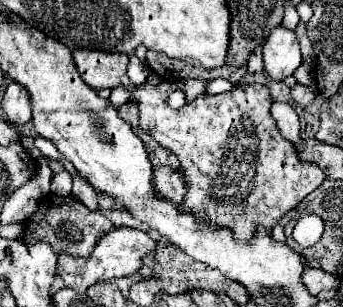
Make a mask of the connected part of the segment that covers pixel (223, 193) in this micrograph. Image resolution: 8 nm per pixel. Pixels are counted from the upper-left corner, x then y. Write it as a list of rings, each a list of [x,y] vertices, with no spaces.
[[[74,50],[74,62],[78,66],[78,72],[82,80],[92,86],[94,90],[100,88],[114,88],[118,84],[130,88],[132,100],[140,106],[140,128],[150,134],[156,142],[160,142],[166,150],[178,156],[182,164],[184,184],[188,188],[184,200],[180,202],[180,208],[184,212],[190,212],[198,224],[204,226],[216,226],[216,228],[228,228],[236,240],[250,242],[254,238],[254,230],[258,226],[266,228],[268,234],[272,234],[272,228],[278,224],[278,220],[288,214],[292,208],[296,208],[312,190],[316,190],[324,182],[324,172],[314,166],[312,162],[300,162],[298,154],[294,152],[294,144],[286,140],[272,114],[270,114],[270,92],[264,84],[248,82],[236,86],[232,92],[226,94],[204,94],[196,100],[188,102],[184,108],[174,110],[166,104],[166,98],[170,92],[177,89],[174,82],[163,81],[160,86],[134,86],[126,74],[128,56],[118,52],[102,52],[102,50]]]

